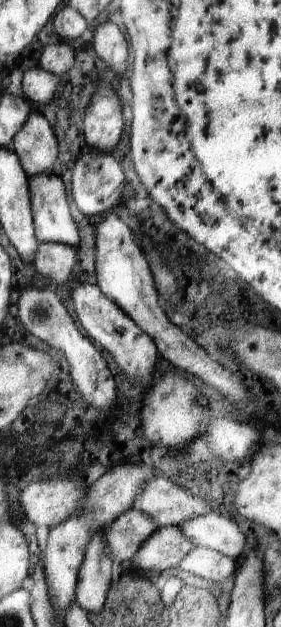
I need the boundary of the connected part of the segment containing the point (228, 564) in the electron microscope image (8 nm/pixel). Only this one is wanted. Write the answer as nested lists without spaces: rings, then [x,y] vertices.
[[[196,546],[180,565],[180,569],[210,579],[211,584],[218,581],[222,587],[231,583],[236,567],[235,560],[231,557],[206,546]]]

